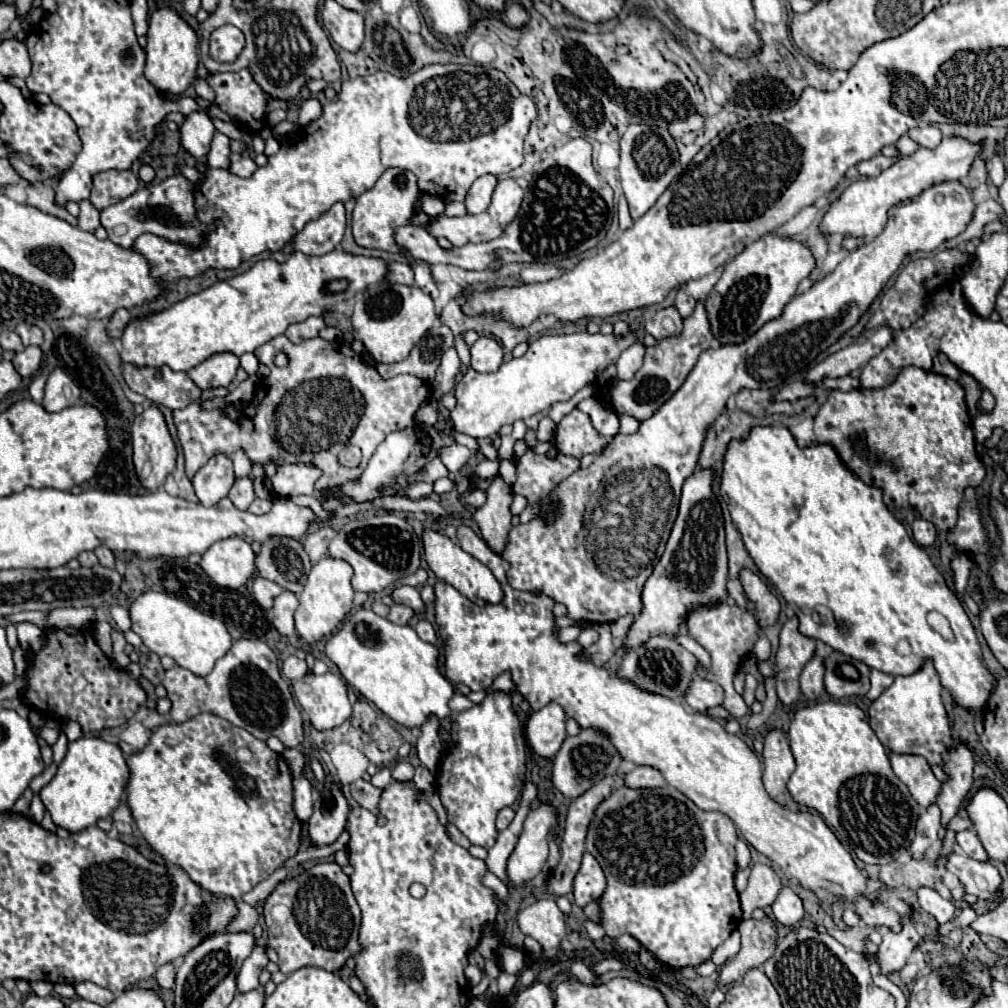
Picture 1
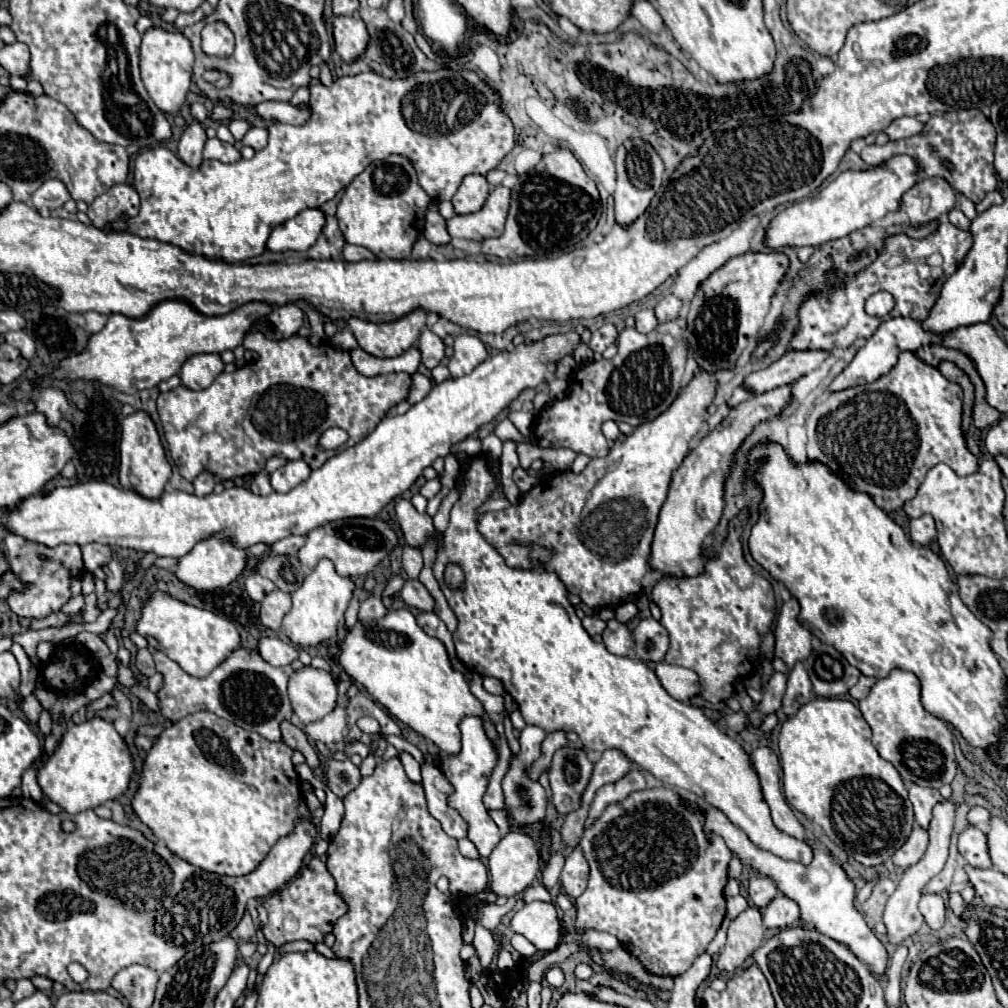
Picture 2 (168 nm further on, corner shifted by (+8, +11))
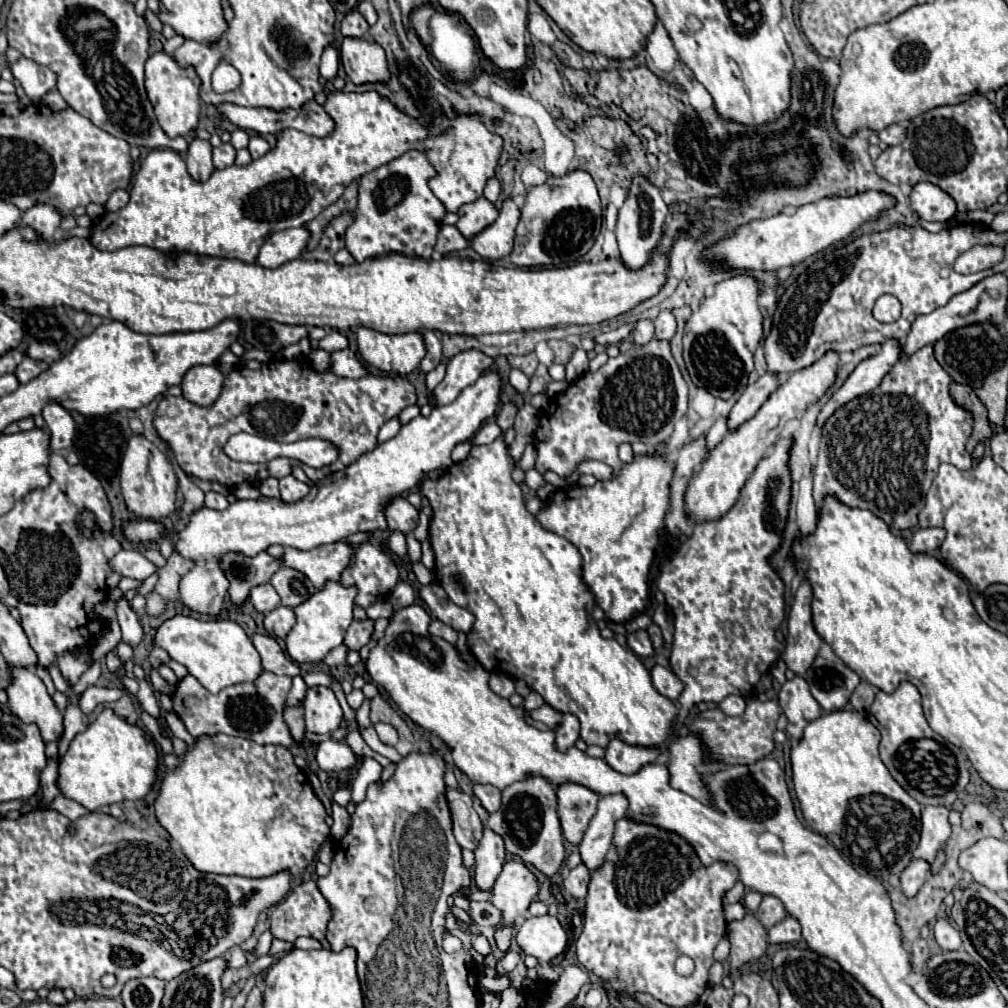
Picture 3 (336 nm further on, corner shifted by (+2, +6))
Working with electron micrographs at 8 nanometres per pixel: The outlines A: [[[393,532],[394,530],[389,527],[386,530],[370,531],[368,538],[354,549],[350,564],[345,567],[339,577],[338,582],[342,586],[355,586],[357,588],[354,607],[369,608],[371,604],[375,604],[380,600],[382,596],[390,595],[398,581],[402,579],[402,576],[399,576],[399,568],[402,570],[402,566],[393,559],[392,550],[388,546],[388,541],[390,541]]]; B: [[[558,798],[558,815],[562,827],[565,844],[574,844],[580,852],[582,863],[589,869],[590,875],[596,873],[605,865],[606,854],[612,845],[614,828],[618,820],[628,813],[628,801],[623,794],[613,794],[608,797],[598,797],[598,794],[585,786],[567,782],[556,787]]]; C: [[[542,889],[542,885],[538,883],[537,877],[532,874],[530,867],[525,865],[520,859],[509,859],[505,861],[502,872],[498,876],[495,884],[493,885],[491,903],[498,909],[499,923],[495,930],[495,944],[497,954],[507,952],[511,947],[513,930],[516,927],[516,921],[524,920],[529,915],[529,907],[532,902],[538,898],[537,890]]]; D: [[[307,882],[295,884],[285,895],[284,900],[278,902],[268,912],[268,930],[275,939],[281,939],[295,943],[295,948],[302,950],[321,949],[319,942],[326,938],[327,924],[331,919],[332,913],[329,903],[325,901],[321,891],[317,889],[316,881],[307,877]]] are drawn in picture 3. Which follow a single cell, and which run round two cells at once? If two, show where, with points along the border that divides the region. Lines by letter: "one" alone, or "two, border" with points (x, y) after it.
A: one
B: two, border (599, 797), (596, 811), (588, 823), (580, 843), (576, 847)
C: one
D: two, border (319, 940), (315, 937), (301, 935), (294, 942)

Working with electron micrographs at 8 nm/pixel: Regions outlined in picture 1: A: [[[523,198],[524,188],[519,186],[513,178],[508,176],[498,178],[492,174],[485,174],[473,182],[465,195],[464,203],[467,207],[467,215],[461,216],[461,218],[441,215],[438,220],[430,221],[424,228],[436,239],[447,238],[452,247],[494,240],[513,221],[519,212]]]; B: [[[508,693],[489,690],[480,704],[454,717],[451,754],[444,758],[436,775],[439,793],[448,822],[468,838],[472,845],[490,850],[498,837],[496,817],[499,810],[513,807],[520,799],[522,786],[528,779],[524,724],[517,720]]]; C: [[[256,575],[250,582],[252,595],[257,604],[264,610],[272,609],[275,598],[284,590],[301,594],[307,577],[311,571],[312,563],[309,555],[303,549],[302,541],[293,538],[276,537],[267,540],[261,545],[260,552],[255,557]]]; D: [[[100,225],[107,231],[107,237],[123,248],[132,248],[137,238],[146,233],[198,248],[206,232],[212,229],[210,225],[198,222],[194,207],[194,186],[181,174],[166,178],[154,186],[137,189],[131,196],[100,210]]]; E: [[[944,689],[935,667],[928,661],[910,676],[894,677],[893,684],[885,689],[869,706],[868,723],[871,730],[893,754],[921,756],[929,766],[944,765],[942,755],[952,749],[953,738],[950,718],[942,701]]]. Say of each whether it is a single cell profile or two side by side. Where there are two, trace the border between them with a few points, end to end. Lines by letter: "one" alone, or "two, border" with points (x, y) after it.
A: two, border (499, 178), (492, 191), (488, 206), (480, 213), (467, 215)
B: one
C: two, border (256, 575), (270, 579), (284, 589)
D: one
E: one

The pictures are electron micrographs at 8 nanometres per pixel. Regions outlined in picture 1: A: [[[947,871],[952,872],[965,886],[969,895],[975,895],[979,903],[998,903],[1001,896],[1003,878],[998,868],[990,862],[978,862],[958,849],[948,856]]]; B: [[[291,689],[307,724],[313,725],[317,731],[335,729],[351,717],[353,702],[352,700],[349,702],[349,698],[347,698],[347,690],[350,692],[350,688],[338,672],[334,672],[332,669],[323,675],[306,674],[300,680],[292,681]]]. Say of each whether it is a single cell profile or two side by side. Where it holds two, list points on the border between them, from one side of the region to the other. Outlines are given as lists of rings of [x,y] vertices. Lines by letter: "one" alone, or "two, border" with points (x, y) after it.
A: one
B: one

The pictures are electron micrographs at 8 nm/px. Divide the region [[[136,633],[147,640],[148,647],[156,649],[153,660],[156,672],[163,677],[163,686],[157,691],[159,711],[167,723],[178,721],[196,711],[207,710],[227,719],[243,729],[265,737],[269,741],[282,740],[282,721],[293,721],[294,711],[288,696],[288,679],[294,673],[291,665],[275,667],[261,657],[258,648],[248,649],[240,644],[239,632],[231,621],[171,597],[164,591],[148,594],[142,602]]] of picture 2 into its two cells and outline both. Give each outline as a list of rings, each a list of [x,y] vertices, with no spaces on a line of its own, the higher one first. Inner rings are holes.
[[[164,591],[150,593],[142,602],[136,633],[147,640],[148,647],[165,653],[185,673],[197,678],[207,676],[233,649],[241,646],[239,632],[231,621],[179,601]]]
[[[241,645],[233,649],[221,664],[216,665],[215,669],[211,670],[211,673],[208,673],[203,678],[188,675],[175,661],[169,659],[161,651],[153,653],[153,660],[156,672],[159,672],[163,677],[163,686],[156,694],[159,700],[160,715],[165,717],[167,723],[178,721],[179,718],[196,713],[196,711],[207,710],[215,713],[215,715],[222,719],[227,719],[227,721],[243,727],[247,731],[259,733],[259,735],[269,739],[269,741],[279,741],[282,740],[280,731],[282,721],[293,721],[294,719],[294,711],[288,696],[288,679],[294,673],[294,670],[291,668],[292,666],[275,667],[267,663],[261,657],[258,648],[252,650]]]

